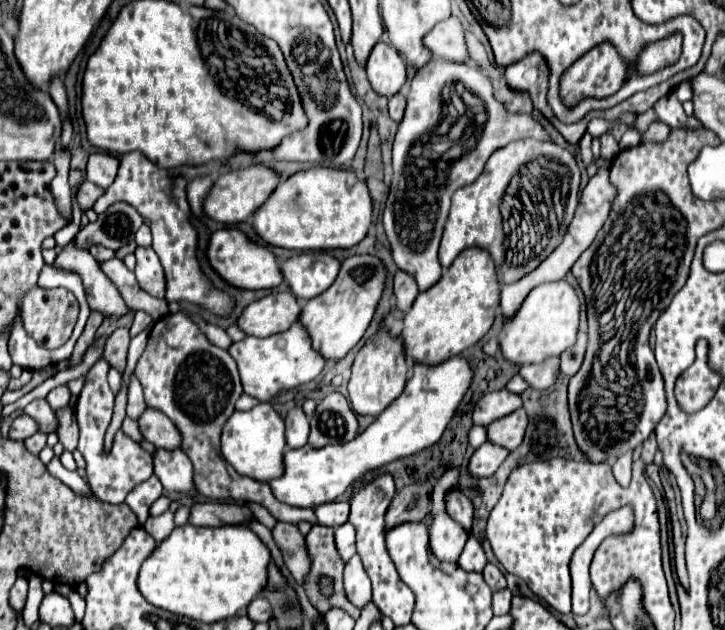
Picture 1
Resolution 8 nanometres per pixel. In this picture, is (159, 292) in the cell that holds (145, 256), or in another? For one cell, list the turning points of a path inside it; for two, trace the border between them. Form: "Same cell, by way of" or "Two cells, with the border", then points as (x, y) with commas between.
Same cell, by way of (146, 266)

